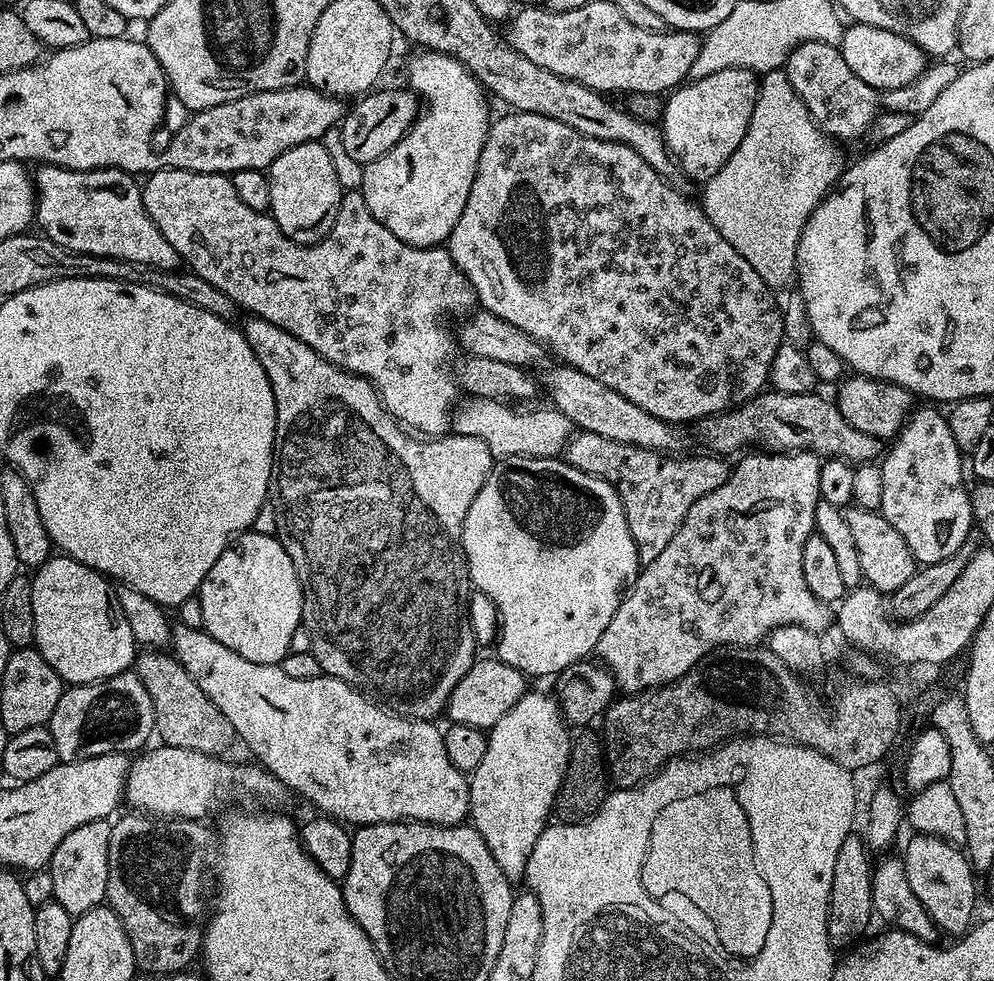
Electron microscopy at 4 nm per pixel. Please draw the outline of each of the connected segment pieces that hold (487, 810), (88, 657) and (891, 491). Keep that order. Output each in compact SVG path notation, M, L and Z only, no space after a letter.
M529 690L487 733L486 755L470 773L468 815L471 827L482 834L482 842L490 846L494 862L498 862L509 882L524 880L530 850L534 850L534 842L538 842L550 823L572 749L573 737L568 736L568 731L570 728L557 697Z
M63 554L49 556L43 566L35 569L30 576L32 597L34 598L34 646L54 666L54 670L65 685L93 684L106 678L114 678L114 674L129 671L136 663L138 645L134 634L130 634L130 626L122 614L122 606L118 606L115 587L108 577L94 571L90 566L82 566L74 558Z
M924 406L928 408L917 407L915 411L908 417L908 421L904 423L899 434L891 441L890 447L883 453L880 469L882 470L882 502L878 509L881 516L886 518L886 522L890 522L890 526L894 526L894 530L898 530L898 534L902 534L902 538L906 542L906 546L910 546L910 554L915 558L917 565L920 566L939 566L944 563L946 558L950 558L955 552L961 548L970 538L968 531L973 531L974 521L972 518L972 498L970 495L969 485L964 485L964 472L966 476L966 460L962 455L960 447L954 442L954 436L950 434L950 426L948 425L947 415L943 411L939 412L939 407Z

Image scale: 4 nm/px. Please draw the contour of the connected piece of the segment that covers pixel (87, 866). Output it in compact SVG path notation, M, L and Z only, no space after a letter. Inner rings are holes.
M95 820L86 822L86 826L78 826L58 842L58 850L54 850L52 861L48 864L47 870L54 878L53 901L62 906L72 917L86 914L86 910L101 907L106 900L106 882L108 881L108 859L110 858L110 834L112 824L108 820Z

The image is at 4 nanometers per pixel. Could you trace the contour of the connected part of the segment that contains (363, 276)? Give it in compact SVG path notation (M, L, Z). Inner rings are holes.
M166 168L151 173L145 180L148 181L143 181L142 184L142 202L146 206L146 214L150 214L150 218L158 226L158 230L162 230L162 238L166 238L166 242L170 242L170 246L174 246L181 261L193 273L205 279L212 287L222 290L223 294L228 295L243 311L245 308L245 313L261 316L266 322L274 322L274 326L294 334L294 338L306 342L306 346L310 346L310 350L322 354L322 358L326 358L334 366L366 378L376 387L376 393L380 395L384 409L396 420L399 420L401 425L411 429L413 433L435 438L443 436L449 431L454 415L452 407L457 403L456 392L458 393L454 375L454 357L458 352L458 340L454 332L452 334L448 329L448 312L469 311L468 313L471 313L477 307L478 301L475 290L470 286L468 279L458 270L447 247L419 248L402 242L402 238L394 238L394 234L390 234L390 230L386 230L386 226L382 226L382 222L378 222L378 218L374 218L374 214L370 214L370 206L366 206L366 198L358 190L348 190L341 195L338 218L334 218L334 226L326 238L322 238L317 244L295 244L290 238L286 238L286 234L282 234L282 230L272 221L268 212L250 210L250 206L246 206L246 202L242 202L242 198L238 198L238 190L234 190L232 181L227 175L192 173L190 170Z

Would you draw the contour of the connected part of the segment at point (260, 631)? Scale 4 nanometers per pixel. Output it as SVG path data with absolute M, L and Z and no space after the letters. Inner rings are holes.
M253 530L241 532L229 544L222 558L210 566L210 574L206 574L200 584L198 599L202 602L203 631L222 642L222 646L230 646L234 654L242 654L242 658L250 658L250 662L259 664L279 664L288 655L290 638L304 618L304 588L294 570L294 562L290 562L290 554L286 554L275 536L258 534Z

